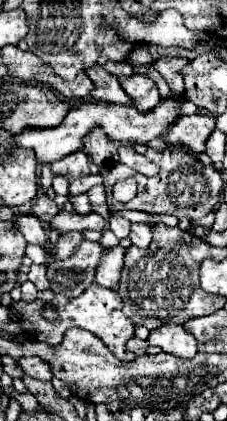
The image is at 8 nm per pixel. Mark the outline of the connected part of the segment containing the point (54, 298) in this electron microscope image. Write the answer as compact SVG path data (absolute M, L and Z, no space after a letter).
M91 284L81 296L77 296L73 300L57 296L53 290L45 290L45 292L41 292L41 296L51 296L51 304L59 304L59 316L61 316L59 324L49 324L47 332L45 334L41 332L41 340L49 340L51 344L59 344L63 340L65 328L77 326L77 328L83 328L83 330L89 330L89 332L97 334L97 338L101 338L101 342L105 342L105 346L121 362L131 362L135 358L135 354L125 348L125 342L129 338L133 338L135 324L123 314L121 298L111 288L103 288L103 286L97 286L97 284Z

